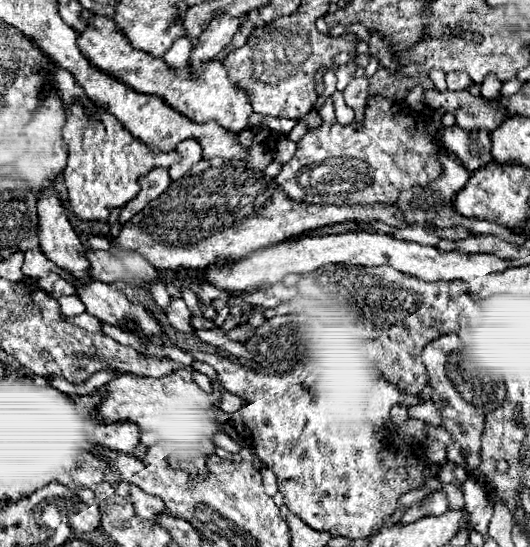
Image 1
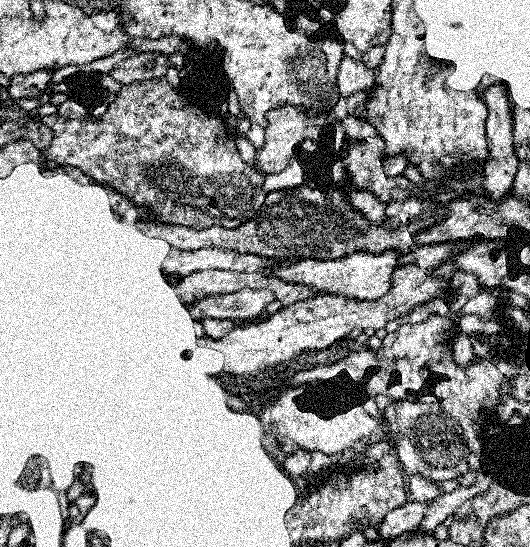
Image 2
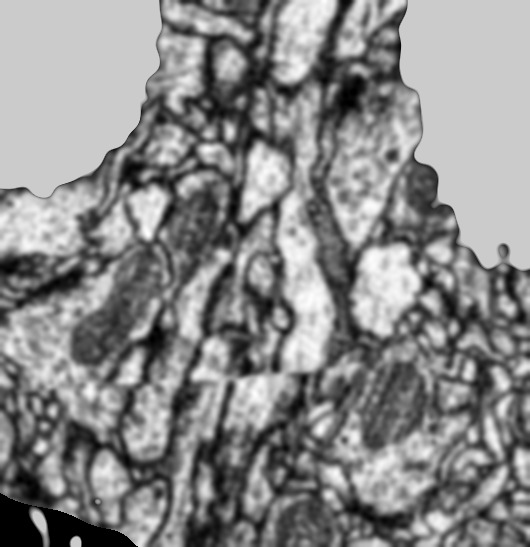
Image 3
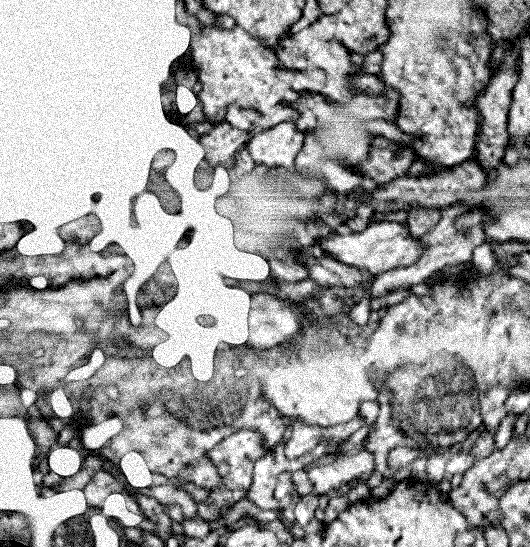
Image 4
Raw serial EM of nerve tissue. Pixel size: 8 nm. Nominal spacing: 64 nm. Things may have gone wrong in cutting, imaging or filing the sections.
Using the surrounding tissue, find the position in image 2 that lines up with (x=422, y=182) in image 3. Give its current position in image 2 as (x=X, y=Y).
(x=428, y=424)

